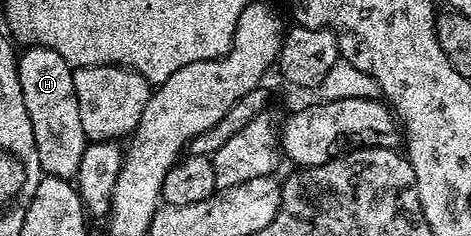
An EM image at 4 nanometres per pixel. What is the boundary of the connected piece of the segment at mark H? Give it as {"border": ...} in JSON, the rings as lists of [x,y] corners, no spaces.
{"border":[[[43,45],[23,48],[17,54],[17,59],[20,91],[24,91],[24,107],[28,111],[28,119],[32,119],[32,139],[36,139],[37,168],[43,169],[41,172],[47,177],[77,178],[80,159],[88,142],[84,135],[84,126],[80,123],[80,103],[76,103],[74,69],[54,49]]]}

